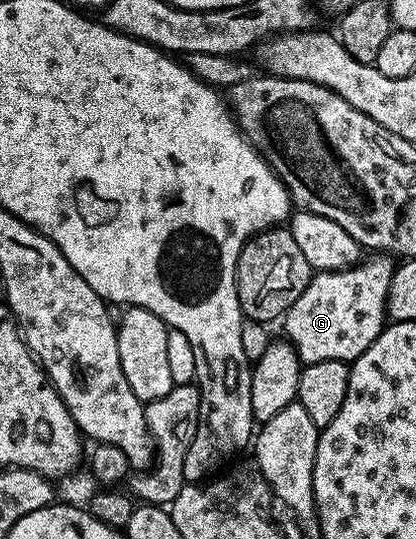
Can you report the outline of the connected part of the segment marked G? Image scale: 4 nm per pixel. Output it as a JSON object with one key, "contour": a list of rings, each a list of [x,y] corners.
{"contour":[[[374,253],[369,257],[343,271],[319,271],[311,274],[304,293],[296,297],[296,305],[287,309],[284,316],[285,338],[296,349],[303,364],[316,361],[344,361],[351,364],[360,357],[360,353],[364,353],[364,349],[368,349],[368,345],[372,345],[372,341],[376,341],[376,337],[380,337],[383,327],[387,326],[386,302],[396,263],[386,253]]]}

